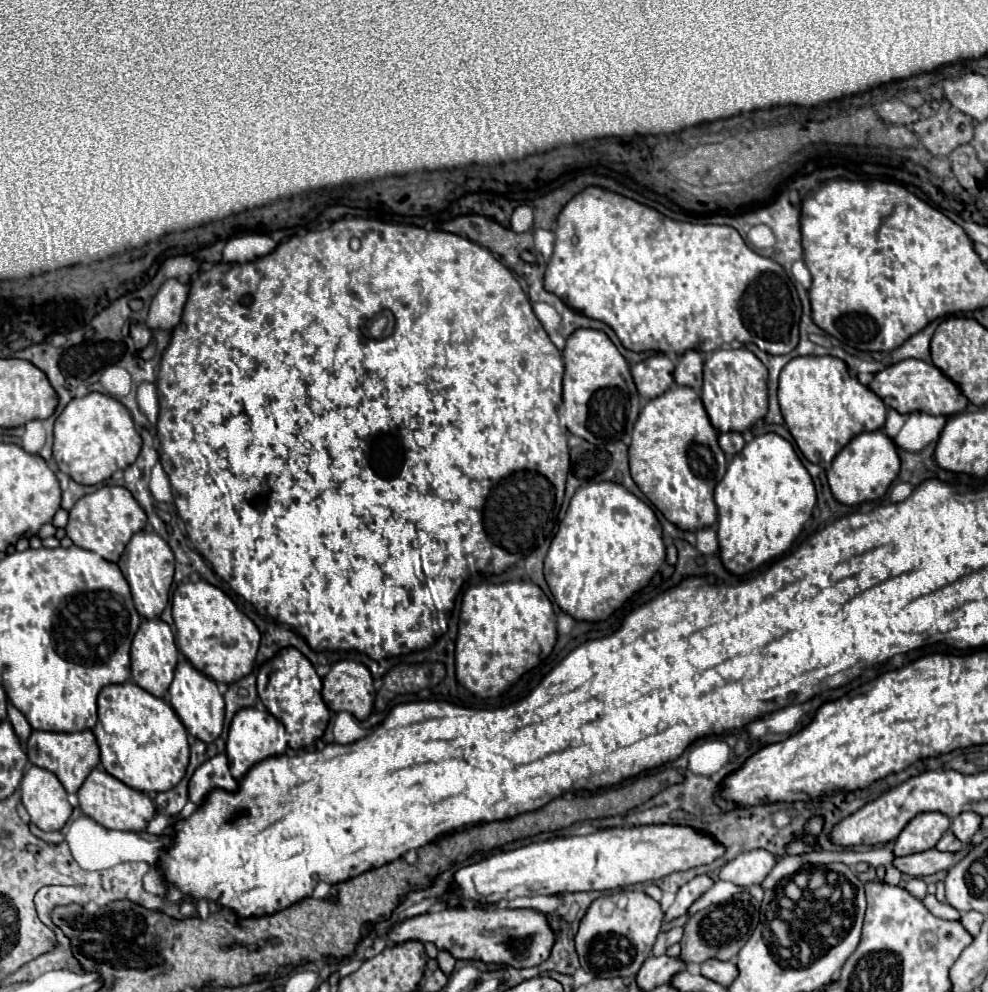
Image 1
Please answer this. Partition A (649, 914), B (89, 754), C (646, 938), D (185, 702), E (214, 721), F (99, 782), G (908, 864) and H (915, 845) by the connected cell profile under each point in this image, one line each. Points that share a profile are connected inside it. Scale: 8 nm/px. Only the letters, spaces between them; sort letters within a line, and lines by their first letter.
A C
B
D E
F
G
H

